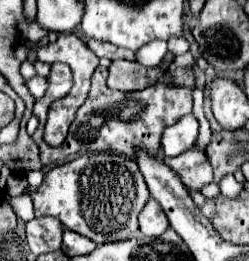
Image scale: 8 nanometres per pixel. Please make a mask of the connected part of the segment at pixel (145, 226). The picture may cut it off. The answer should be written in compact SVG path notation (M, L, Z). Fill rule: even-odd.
M150 198L146 202L146 208L142 208L142 212L138 214L138 226L144 236L160 236L170 226L166 214L154 198Z

